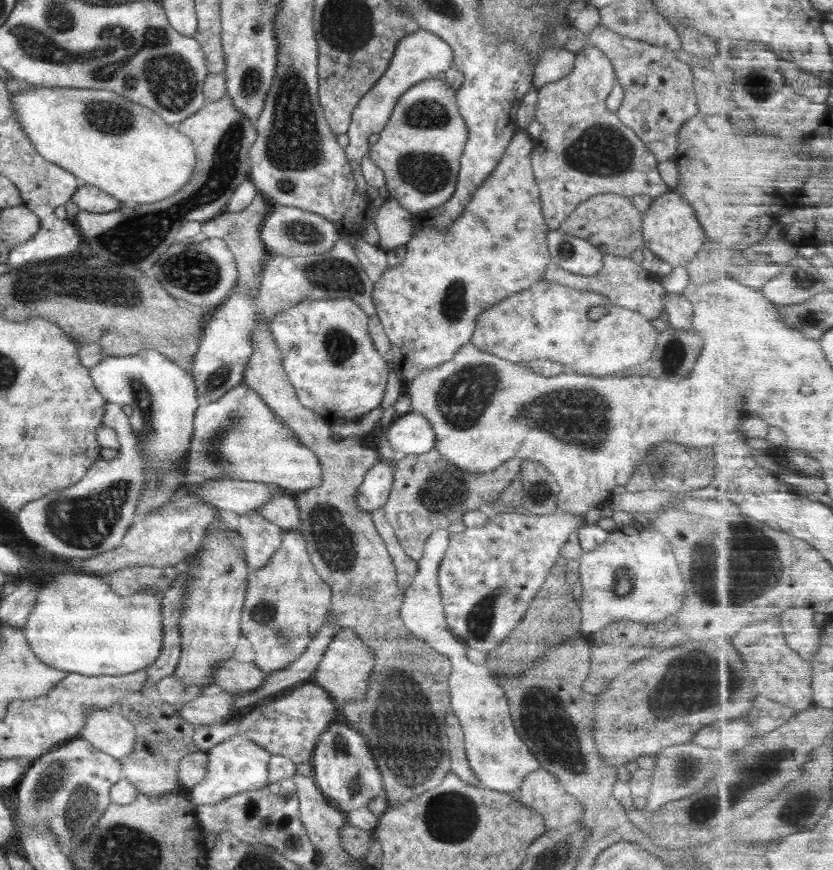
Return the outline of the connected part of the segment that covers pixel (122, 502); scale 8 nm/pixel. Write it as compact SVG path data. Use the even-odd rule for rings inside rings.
M108 403L105 406L103 424L116 431L119 447L117 455L112 460L98 459L88 467L87 473L78 483L68 488L49 492L38 500L26 503L18 512L19 526L26 538L30 538L38 546L52 552L56 558L76 558L84 560L102 554L120 546L126 531L132 526L134 510L140 500L145 487L145 470L142 468L143 458L137 434L132 430L132 425L122 406L116 403Z

